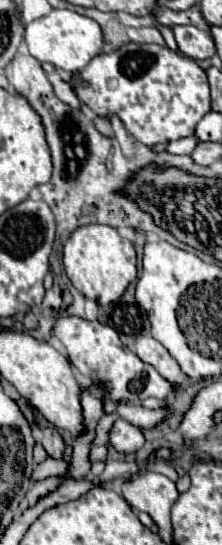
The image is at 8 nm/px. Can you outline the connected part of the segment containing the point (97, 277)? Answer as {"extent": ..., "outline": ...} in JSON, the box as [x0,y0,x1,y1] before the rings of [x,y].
{"extent":[63,225,137,305],"outline":[[[109,225],[79,227],[63,247],[63,265],[73,287],[99,305],[119,301],[129,283],[137,279],[137,253],[133,243]]]}

